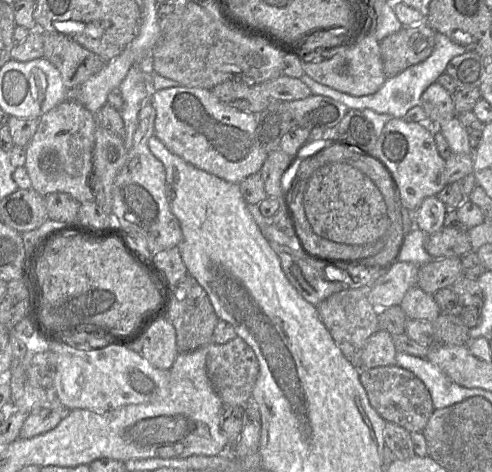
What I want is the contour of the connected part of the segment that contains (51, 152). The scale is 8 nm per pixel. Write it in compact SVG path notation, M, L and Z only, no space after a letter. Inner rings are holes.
M67 98L39 118L37 130L26 146L26 169L31 188L42 196L53 192L68 193L80 204L94 200L91 189L92 155L95 144L97 123L94 113L90 112L75 98Z

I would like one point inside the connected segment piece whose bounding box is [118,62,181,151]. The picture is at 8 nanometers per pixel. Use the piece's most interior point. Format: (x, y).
(140, 83)

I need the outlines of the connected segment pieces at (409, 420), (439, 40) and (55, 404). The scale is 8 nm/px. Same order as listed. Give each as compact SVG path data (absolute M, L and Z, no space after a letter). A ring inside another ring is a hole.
M381 366L360 371L359 379L371 406L386 421L412 432L422 432L434 409L431 395L412 372L399 366Z
M436 32L434 50L427 59L406 68L394 77L386 78L382 87L376 93L361 97L351 96L320 84L305 73L299 79L310 88L313 95L330 97L346 105L348 109L357 109L362 111L368 108L377 113L389 114L394 118L404 118L410 109L420 105L423 92L429 85L437 82L437 79L441 74L445 73L445 69L449 61L455 56L459 56L464 53L466 53L465 47L454 43L446 35Z
M51 394L51 403L47 408L35 410L28 414L20 432L19 438L29 439L44 434L54 429L67 415L67 410L62 403Z

